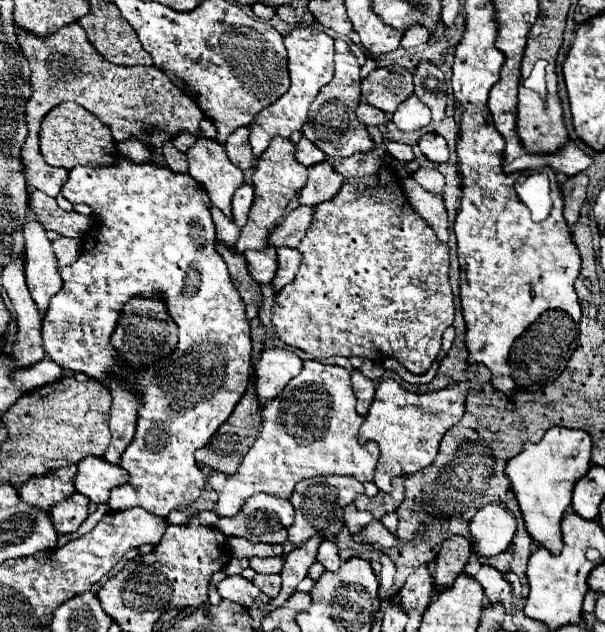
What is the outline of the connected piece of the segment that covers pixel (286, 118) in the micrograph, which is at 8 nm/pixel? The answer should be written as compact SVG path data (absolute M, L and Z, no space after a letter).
M293 28L285 36L285 46L287 46L287 56L289 56L291 88L275 104L261 110L255 118L255 122L251 124L249 142L251 142L251 148L253 148L253 158L255 160L267 150L271 138L275 138L275 136L289 138L293 132L301 130L301 126L307 120L309 106L315 100L319 88L325 86L333 78L335 48L333 48L333 38L327 32L315 30L315 28Z

